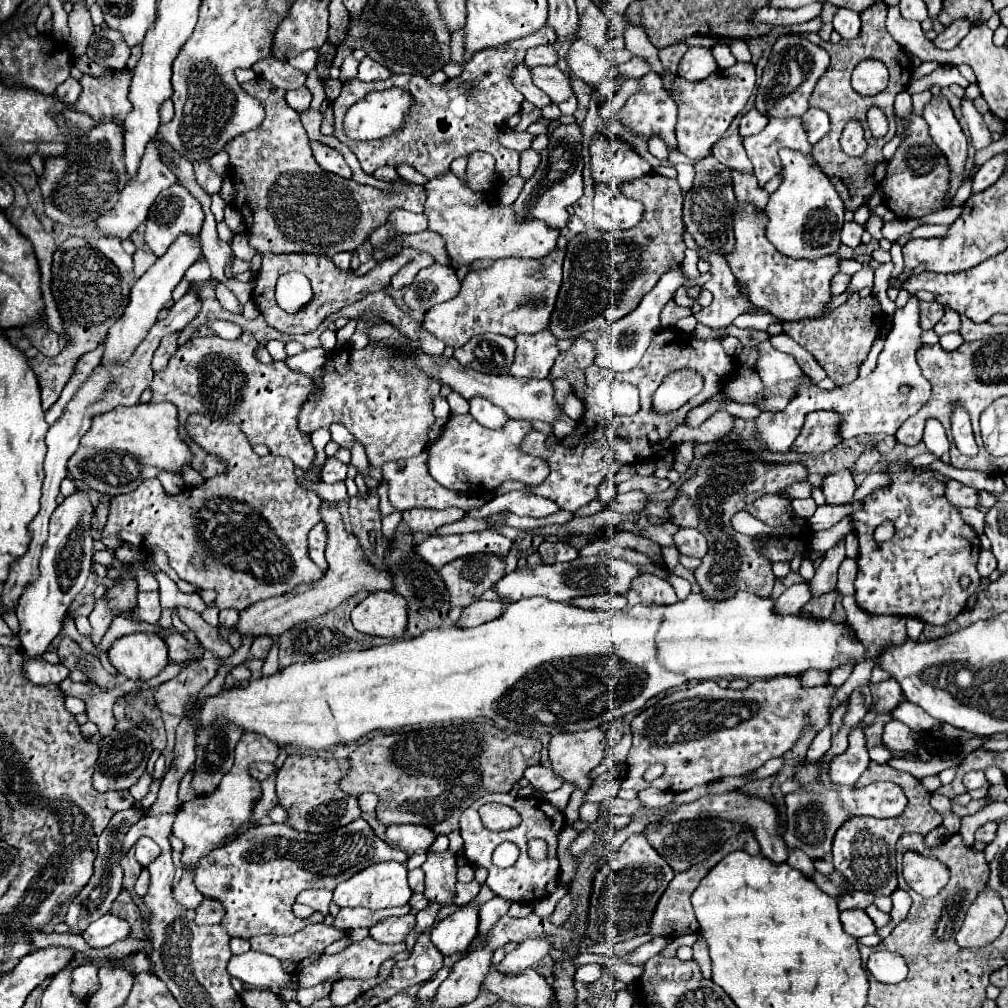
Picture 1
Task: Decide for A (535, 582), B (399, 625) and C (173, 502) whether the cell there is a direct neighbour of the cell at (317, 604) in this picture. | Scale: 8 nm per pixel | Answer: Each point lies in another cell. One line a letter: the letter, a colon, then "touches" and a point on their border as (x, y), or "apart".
A: apart
B: touches (381, 590)
C: touches (283, 593)

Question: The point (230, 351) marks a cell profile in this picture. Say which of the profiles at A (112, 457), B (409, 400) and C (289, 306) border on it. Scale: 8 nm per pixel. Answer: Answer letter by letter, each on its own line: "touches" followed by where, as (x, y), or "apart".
A: touches (171, 404)
B: touches (298, 416)
C: apart

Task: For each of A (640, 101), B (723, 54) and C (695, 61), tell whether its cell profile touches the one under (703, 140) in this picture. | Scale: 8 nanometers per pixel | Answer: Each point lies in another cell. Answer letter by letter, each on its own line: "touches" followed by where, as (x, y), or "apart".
A: touches (676, 122)
B: touches (727, 67)
C: touches (697, 82)

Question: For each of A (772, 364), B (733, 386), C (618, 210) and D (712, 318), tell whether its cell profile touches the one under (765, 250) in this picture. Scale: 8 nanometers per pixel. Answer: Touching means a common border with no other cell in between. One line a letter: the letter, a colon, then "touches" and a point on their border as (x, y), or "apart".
A: apart
B: apart
C: apart
D: touches (732, 272)

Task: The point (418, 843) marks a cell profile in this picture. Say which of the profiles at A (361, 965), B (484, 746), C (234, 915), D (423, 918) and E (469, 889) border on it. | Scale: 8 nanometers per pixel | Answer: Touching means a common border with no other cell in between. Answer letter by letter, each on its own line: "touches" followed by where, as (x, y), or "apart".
A: apart
B: touches (414, 824)
C: touches (404, 850)
D: apart
E: apart

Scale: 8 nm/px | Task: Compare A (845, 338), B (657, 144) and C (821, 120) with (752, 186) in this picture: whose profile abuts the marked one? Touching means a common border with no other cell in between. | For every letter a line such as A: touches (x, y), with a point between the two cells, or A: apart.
A: apart
B: apart
C: apart

